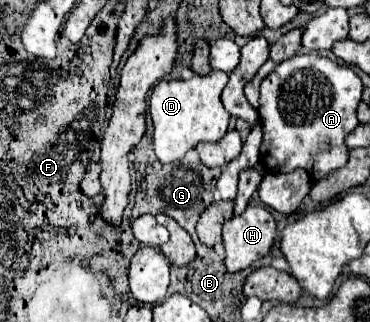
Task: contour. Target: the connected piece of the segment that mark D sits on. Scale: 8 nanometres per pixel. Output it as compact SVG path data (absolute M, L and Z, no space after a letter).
M212 70L192 80L162 80L150 96L150 118L154 124L154 150L160 162L176 162L200 142L218 142L228 132L230 114L224 110L220 94L228 84L228 74Z

